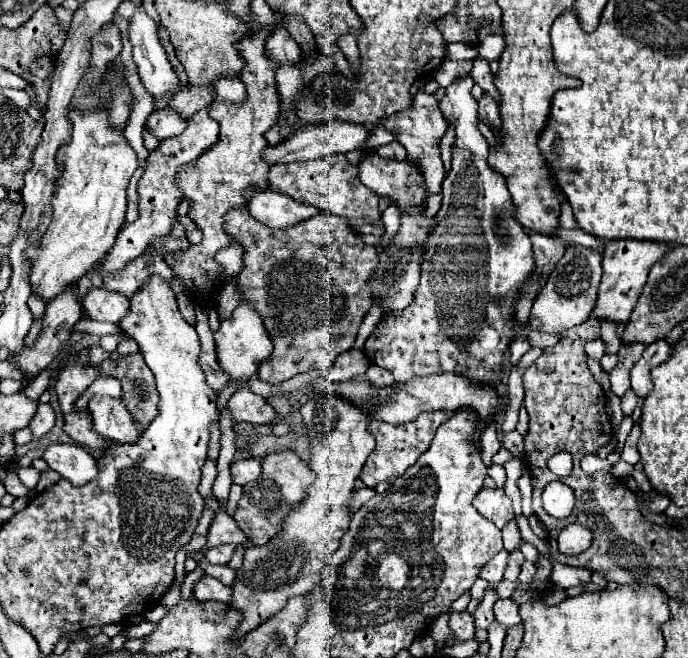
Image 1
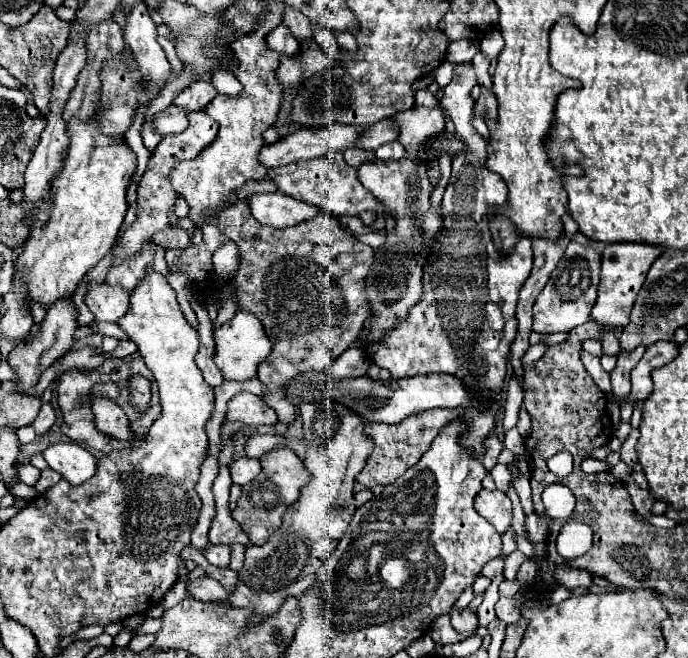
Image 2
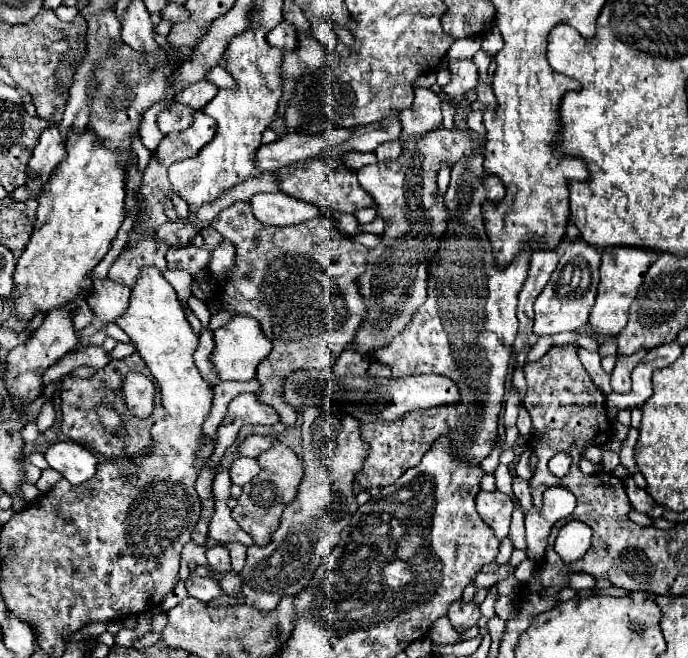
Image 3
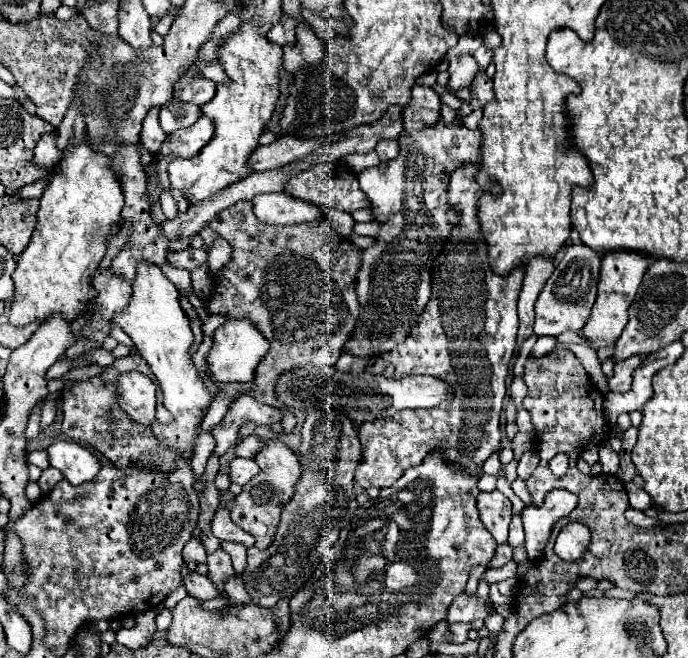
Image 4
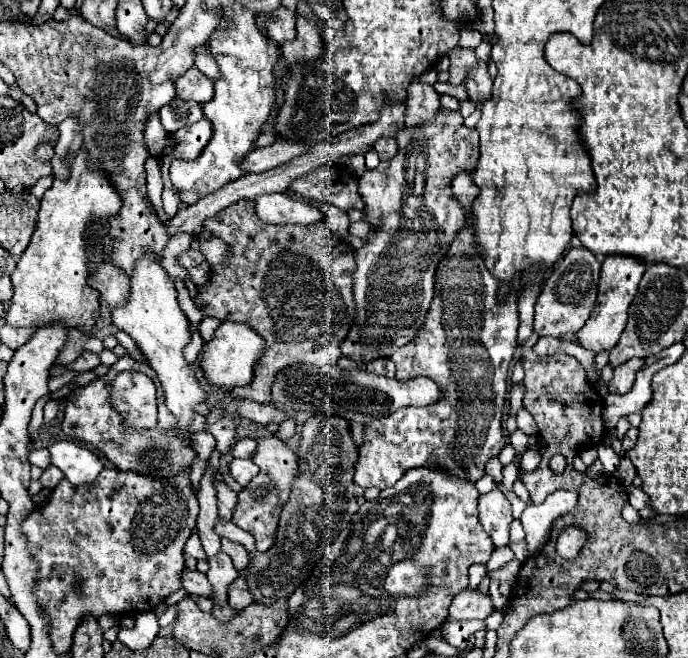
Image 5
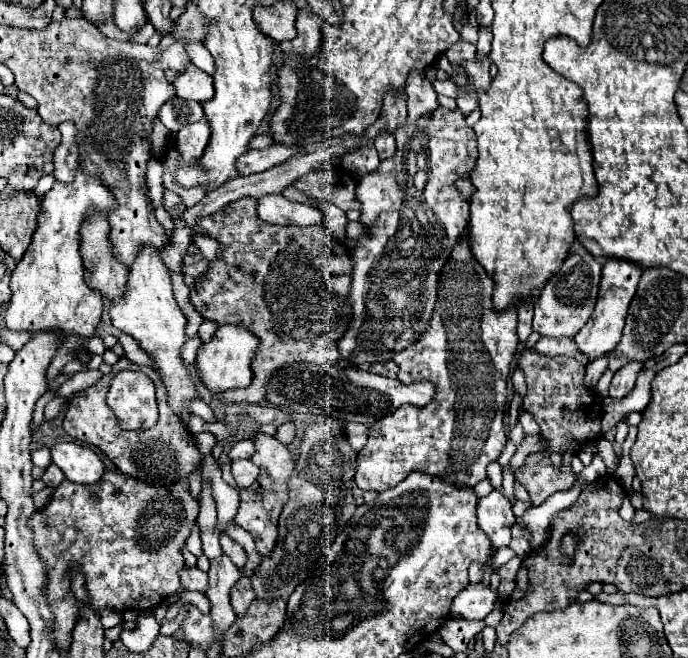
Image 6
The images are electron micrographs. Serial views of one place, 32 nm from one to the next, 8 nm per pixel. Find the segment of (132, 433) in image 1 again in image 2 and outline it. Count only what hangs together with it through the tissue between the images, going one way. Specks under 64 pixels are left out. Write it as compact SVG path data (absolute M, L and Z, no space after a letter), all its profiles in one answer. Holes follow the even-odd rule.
M94 398L92 410L96 414L96 424L104 434L110 434L114 438L120 440L128 440L130 438L130 430L128 430L128 418L122 412L120 406L116 406L114 400L110 398Z

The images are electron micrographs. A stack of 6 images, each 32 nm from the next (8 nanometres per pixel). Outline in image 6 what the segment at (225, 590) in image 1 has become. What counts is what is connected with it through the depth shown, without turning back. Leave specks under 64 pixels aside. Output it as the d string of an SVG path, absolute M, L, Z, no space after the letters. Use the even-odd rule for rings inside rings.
M184 566L180 570L180 582L182 582L182 588L184 590L198 590L198 592L206 592L206 586L208 586L208 574L198 570L196 566L194 568L188 568Z

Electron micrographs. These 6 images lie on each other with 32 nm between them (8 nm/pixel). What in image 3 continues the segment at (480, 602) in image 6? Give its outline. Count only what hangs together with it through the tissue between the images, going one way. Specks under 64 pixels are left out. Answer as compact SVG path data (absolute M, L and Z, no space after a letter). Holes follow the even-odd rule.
M458 598L448 610L448 618L450 618L452 626L472 628L472 626L476 626L476 620L480 616L482 616L480 608L474 602L462 602L462 598Z

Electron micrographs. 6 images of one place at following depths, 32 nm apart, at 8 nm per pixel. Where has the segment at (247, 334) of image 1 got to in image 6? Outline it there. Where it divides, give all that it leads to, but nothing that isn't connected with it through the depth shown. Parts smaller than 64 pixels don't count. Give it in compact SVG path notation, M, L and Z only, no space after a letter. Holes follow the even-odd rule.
M220 326L216 328L214 336L210 342L202 344L198 354L196 354L196 372L200 382L210 390L210 392L224 392L230 388L246 388L252 382L252 356L254 350L258 348L258 340L254 334L248 330L242 330L240 326Z

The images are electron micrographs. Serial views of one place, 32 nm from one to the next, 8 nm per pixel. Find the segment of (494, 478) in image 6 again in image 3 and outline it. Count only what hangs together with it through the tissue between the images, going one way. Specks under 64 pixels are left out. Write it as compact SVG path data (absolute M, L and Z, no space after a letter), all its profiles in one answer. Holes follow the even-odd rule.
M496 444L494 450L490 452L490 456L488 456L486 460L482 460L480 466L482 466L482 470L484 470L486 474L494 474L494 470L498 468L498 464L500 464L500 462L498 462L498 456L500 456L500 452L502 452L502 444Z

